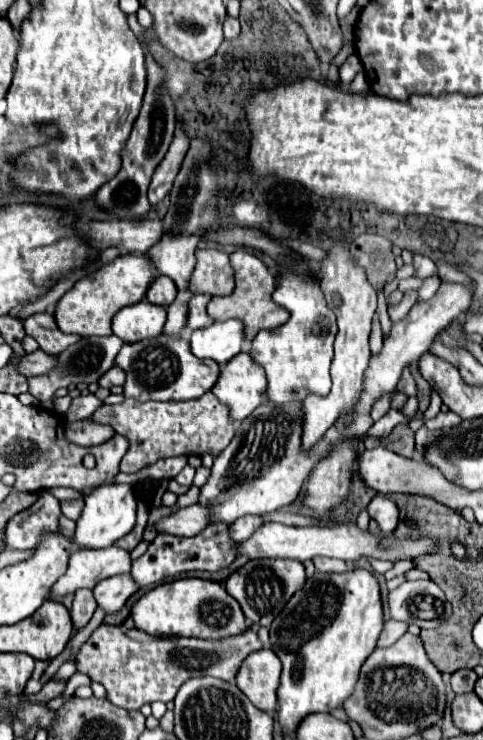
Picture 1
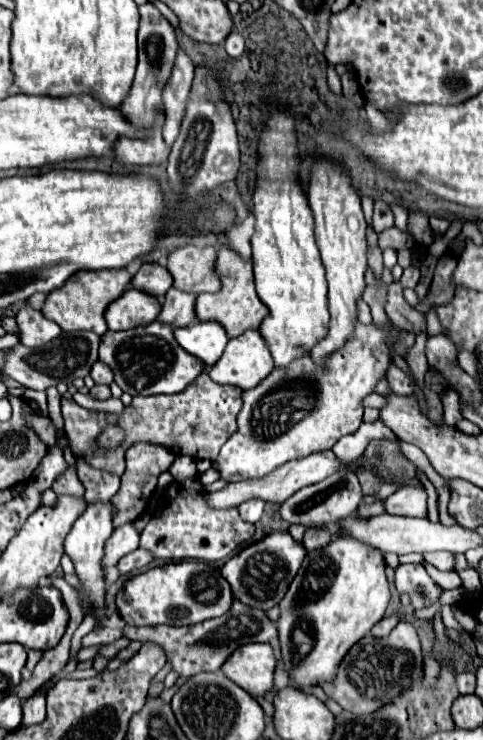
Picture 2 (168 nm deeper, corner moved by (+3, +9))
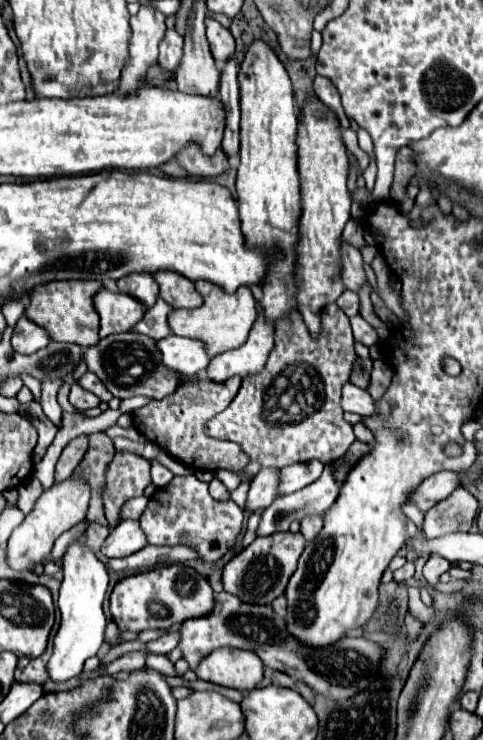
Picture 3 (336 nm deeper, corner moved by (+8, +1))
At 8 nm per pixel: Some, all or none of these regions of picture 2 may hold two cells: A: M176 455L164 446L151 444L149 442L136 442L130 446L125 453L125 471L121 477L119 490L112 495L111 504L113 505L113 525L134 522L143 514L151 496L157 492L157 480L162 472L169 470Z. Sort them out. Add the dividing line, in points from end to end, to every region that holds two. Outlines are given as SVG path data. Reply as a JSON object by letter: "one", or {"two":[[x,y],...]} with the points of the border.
{"A":"one"}

